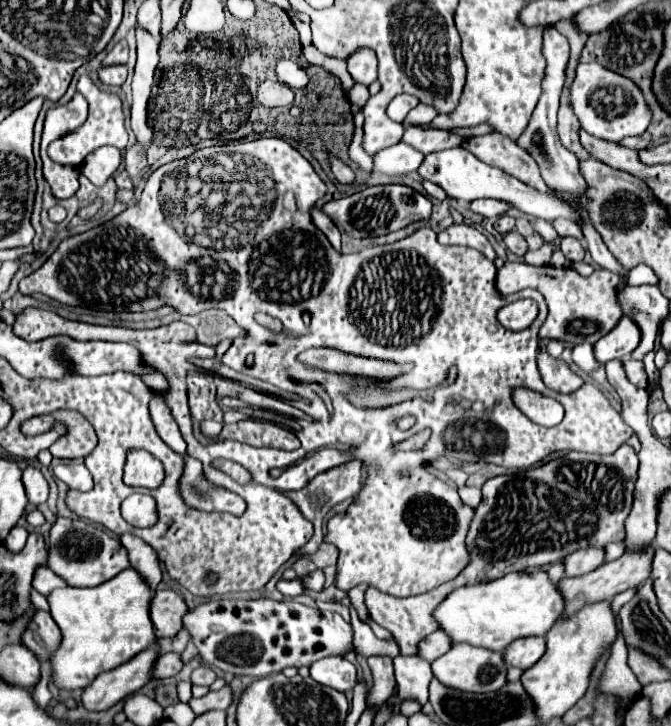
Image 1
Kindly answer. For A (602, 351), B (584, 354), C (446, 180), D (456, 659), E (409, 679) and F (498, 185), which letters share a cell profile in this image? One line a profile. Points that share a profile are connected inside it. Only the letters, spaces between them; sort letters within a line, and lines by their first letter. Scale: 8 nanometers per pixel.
A
B
C F
D
E

